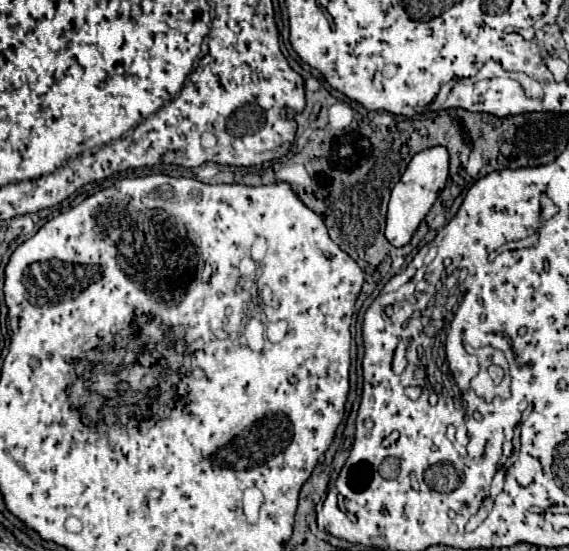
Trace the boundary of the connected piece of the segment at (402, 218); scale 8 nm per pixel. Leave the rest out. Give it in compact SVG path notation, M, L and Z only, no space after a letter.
M435 146L435 148L427 148L427 150L423 150L423 152L413 156L413 160L409 162L405 174L395 184L395 188L391 192L391 200L389 200L385 236L387 236L387 240L393 246L409 244L413 232L417 230L417 226L421 224L425 214L435 204L439 192L445 188L447 176L449 176L449 154L447 154L447 148Z

